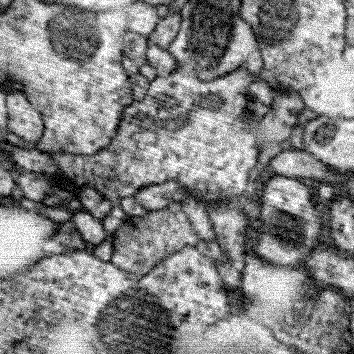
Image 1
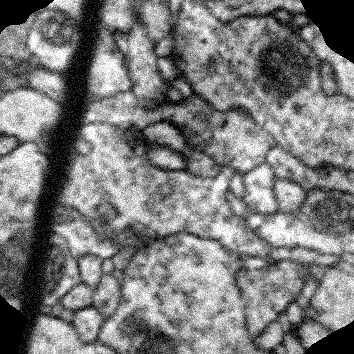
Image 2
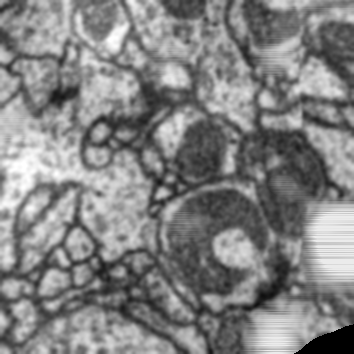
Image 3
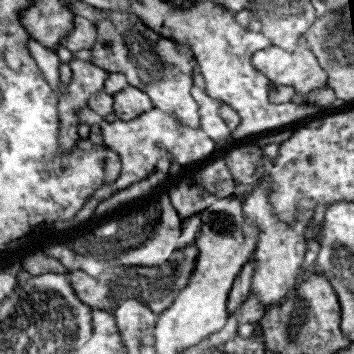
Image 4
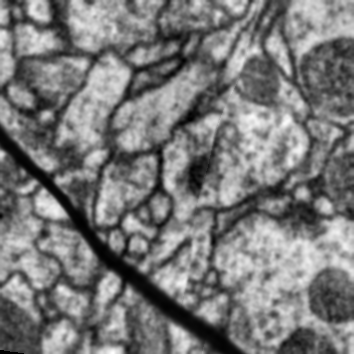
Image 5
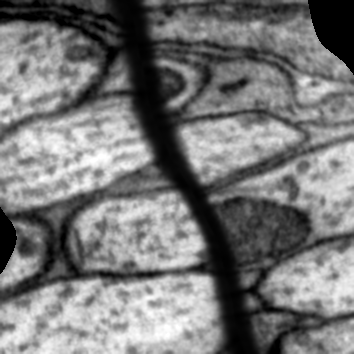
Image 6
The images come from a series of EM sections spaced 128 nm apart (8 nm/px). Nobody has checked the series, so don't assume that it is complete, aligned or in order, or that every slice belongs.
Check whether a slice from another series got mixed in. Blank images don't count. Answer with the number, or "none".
6

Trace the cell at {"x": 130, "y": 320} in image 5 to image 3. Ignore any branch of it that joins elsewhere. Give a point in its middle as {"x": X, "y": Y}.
{"x": 35, "y": 244}

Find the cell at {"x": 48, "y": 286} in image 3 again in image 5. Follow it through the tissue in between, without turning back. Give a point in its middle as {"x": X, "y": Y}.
{"x": 209, "y": 314}

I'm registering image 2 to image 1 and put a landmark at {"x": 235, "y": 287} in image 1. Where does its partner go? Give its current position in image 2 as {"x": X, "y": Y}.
{"x": 168, "y": 48}

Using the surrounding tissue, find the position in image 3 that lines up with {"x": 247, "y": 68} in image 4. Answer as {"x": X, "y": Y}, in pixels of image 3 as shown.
{"x": 39, "y": 128}

